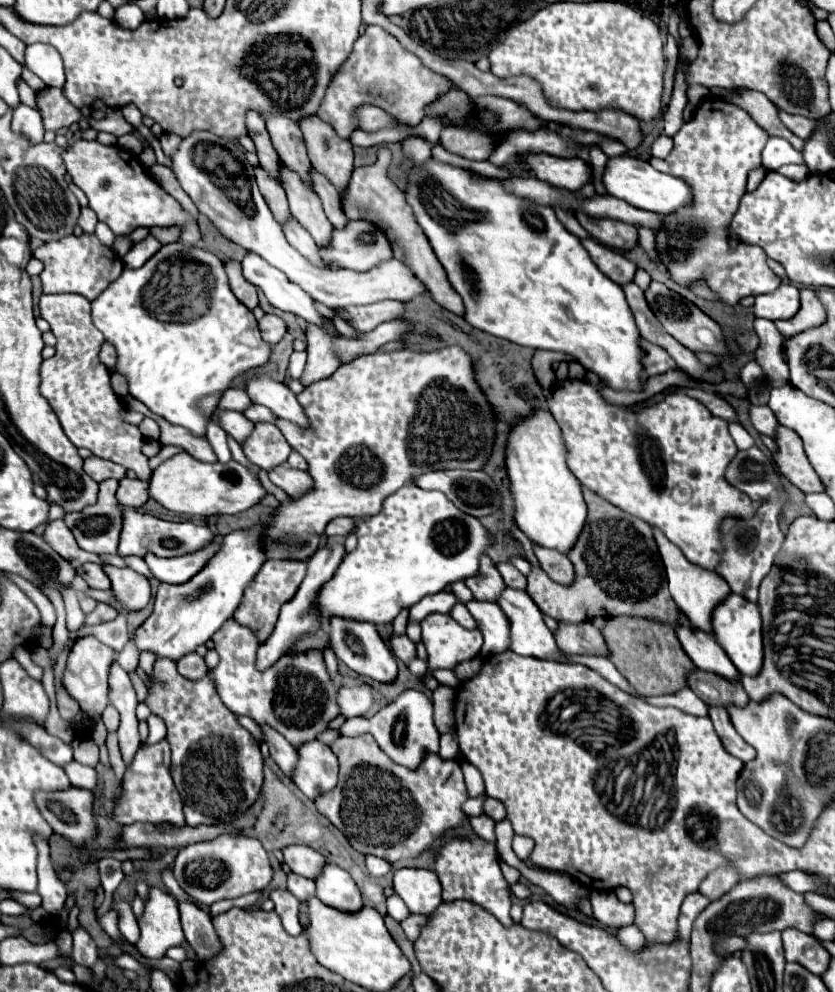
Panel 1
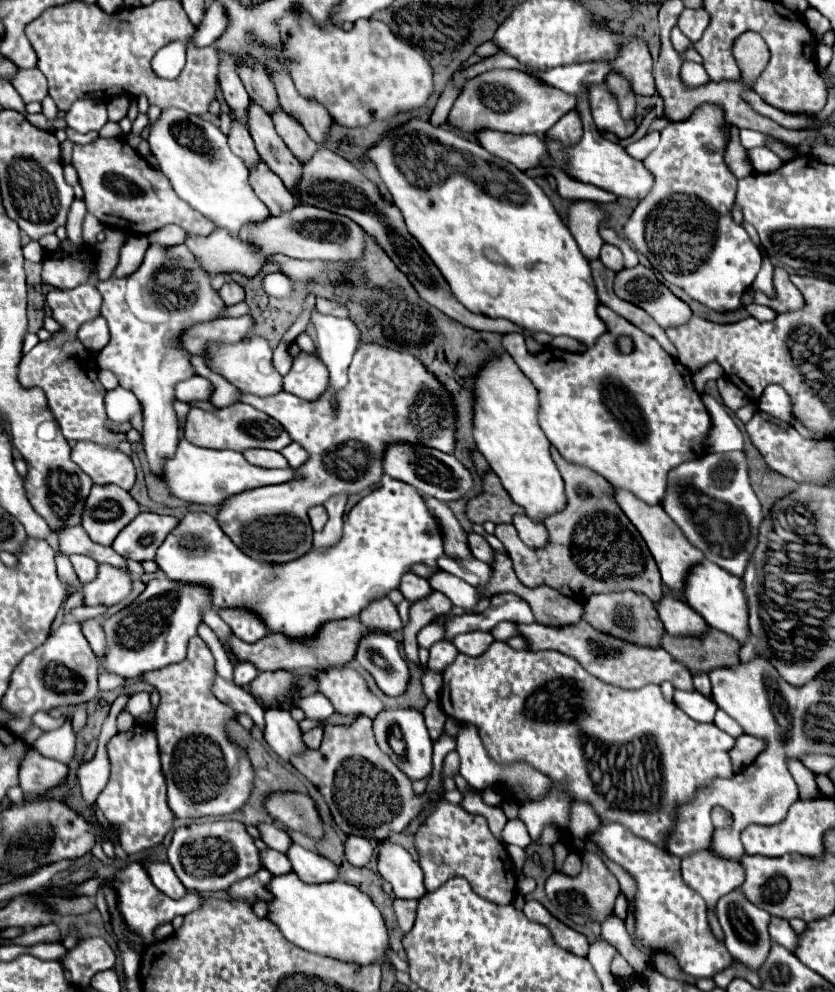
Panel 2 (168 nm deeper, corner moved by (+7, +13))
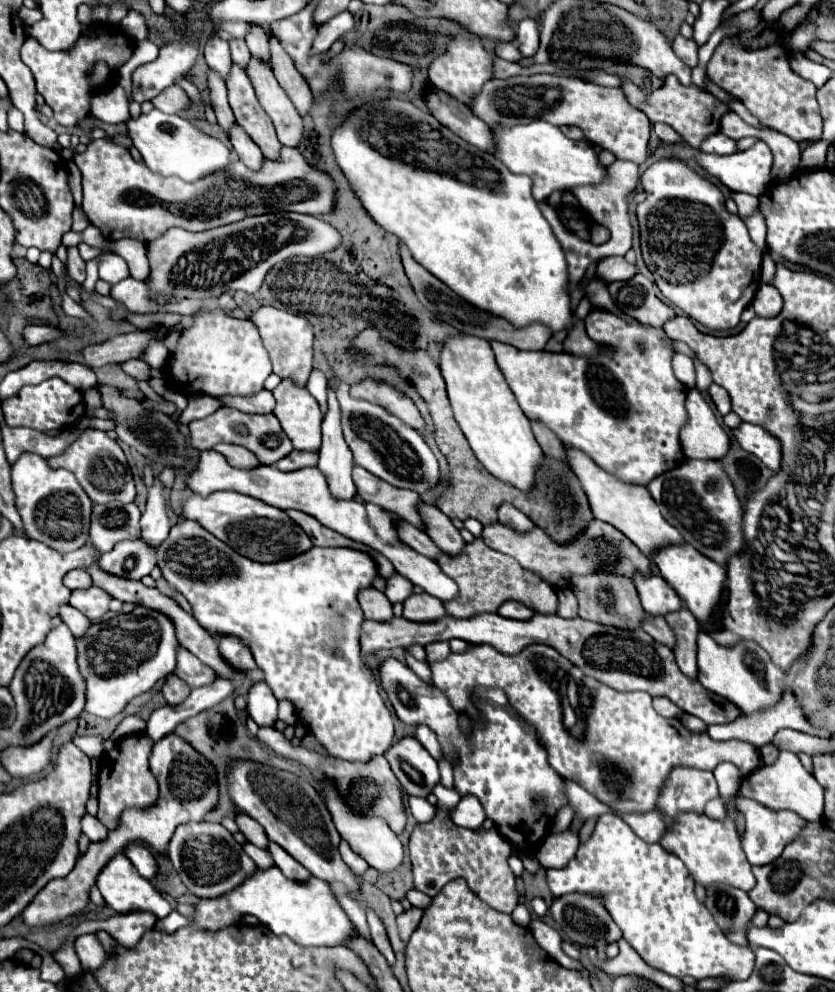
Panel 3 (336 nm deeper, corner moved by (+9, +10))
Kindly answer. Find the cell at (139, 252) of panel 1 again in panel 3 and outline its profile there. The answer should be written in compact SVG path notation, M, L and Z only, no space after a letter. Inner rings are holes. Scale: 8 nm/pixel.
M107 253L99 257L99 279L115 285L127 277L129 277L129 267L125 259L121 259L115 253Z

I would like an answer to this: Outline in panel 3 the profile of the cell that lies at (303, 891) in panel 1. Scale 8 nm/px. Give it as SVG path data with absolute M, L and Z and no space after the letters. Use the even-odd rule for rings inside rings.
M243 843L243 851L247 851L247 855L255 861L257 867L271 867L273 865L273 859L271 859L267 849L259 849L251 843Z

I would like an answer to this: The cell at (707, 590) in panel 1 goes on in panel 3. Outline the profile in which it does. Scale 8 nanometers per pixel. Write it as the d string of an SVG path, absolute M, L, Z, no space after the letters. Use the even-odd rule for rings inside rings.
M567 447L567 463L579 477L579 481L589 497L589 505L591 505L595 519L611 523L613 527L623 531L623 535L629 537L647 557L651 557L651 553L659 547L683 543L681 533L661 517L661 511L659 511L657 503L651 499L651 493L647 491L647 487L635 485L635 483L623 483L615 475L611 475L611 473L603 471L599 465L595 465L589 455L583 455L583 451L575 451L573 447Z

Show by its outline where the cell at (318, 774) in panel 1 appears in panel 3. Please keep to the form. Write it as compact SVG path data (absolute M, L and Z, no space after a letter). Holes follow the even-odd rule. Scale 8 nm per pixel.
M259 681L251 685L247 695L247 713L259 727L273 727L277 721L277 699L267 683Z

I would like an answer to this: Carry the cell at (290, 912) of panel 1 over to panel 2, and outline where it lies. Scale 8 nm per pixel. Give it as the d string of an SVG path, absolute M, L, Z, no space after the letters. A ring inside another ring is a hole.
M261 868L257 874L253 874L253 876L241 880L241 882L233 884L233 886L229 888L229 894L231 894L233 900L243 898L243 900L247 900L249 904L253 904L255 898L263 898L263 900L269 902L269 900L273 900L273 894L269 894L269 882L271 882L273 878L275 878L275 876L273 876L269 870Z

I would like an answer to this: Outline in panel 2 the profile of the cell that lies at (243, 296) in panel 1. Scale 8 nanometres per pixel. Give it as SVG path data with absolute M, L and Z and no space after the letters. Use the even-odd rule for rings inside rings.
M233 280L227 282L227 284L223 284L221 290L219 290L219 294L221 294L221 298L225 300L225 304L229 304L229 306L245 300L245 290L243 290L243 286L237 284L237 282L233 282Z

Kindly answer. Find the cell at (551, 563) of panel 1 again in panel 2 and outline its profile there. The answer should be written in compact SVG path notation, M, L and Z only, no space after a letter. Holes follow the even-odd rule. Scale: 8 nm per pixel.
M517 514L513 518L513 526L519 532L519 538L529 546L529 548L545 548L545 544L549 544L549 532L543 524L537 524L533 520L529 520L525 514Z

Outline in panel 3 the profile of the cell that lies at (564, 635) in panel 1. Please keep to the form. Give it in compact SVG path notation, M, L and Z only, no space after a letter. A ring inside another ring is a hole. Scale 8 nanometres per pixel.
M475 537L471 543L467 543L459 555L443 553L443 559L439 559L437 563L447 577L455 579L459 587L459 599L443 603L447 615L451 617L467 619L479 613L495 613L501 603L509 599L521 601L537 613L555 613L557 609L557 593L547 581L543 581L533 571L525 571L513 557L487 547L481 537Z

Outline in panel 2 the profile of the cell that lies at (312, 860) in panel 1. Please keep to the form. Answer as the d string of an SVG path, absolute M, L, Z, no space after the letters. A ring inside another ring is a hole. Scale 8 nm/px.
M259 824L259 832L261 832L261 840L277 852L287 852L289 844L293 844L293 840L287 836L287 832L273 828L273 824Z

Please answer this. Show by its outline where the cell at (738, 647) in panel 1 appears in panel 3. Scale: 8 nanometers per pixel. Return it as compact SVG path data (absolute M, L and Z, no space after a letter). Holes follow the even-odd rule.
M681 543L681 545L671 545L671 547L661 547L659 551L655 551L655 555L651 555L653 563L659 567L659 573L663 575L663 579L677 591L677 595L683 599L685 607L703 623L711 621L713 617L713 609L717 607L719 599L721 599L721 591L725 585L725 567L707 559L705 555L701 555L699 551L695 551L695 547L691 547L689 543Z

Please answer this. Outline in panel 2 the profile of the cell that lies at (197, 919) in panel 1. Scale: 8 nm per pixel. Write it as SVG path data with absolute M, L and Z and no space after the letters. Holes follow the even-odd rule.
M153 862L153 864L147 864L145 868L147 868L147 872L149 872L153 884L155 884L165 896L171 896L173 900L181 900L181 898L187 894L185 886L177 880L177 876L175 876L175 872L173 872L173 868L171 868L169 864Z

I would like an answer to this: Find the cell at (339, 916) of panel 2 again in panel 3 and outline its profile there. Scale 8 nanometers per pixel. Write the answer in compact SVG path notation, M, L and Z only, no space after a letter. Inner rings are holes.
M275 865L269 869L255 869L239 887L231 889L227 895L215 899L201 899L195 905L195 913L191 917L185 917L179 911L171 911L165 919L159 919L155 927L167 933L189 925L203 931L219 931L223 927L235 925L245 915L257 917L263 925L271 929L271 933L287 935L303 947L343 945L355 933L355 925L347 919L345 911L339 907L331 893L331 887L325 881L311 877L307 881L297 883L287 879Z

